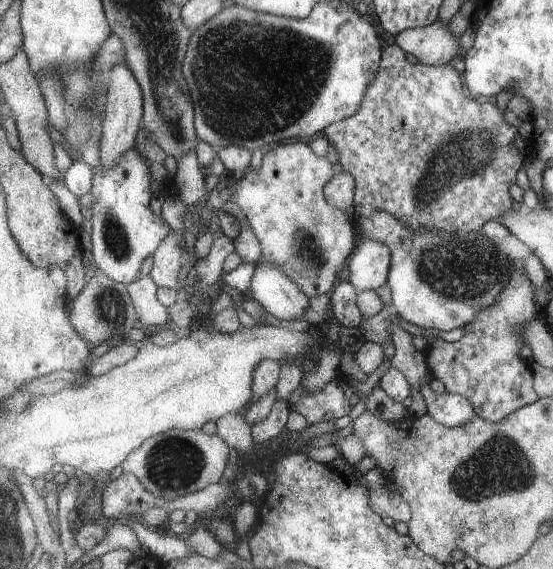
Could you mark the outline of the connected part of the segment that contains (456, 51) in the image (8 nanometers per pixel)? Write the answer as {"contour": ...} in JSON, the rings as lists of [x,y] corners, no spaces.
{"contour":[[[439,18],[436,22],[433,22],[427,27],[411,28],[404,31],[403,34],[396,36],[397,43],[406,51],[411,53],[411,55],[416,56],[420,63],[423,64],[435,64],[442,66],[445,64],[450,64],[451,61],[455,61],[457,57],[461,55],[466,58],[468,52],[463,50],[463,45],[461,45],[460,36],[455,35],[451,29],[449,29],[449,22]]]}

